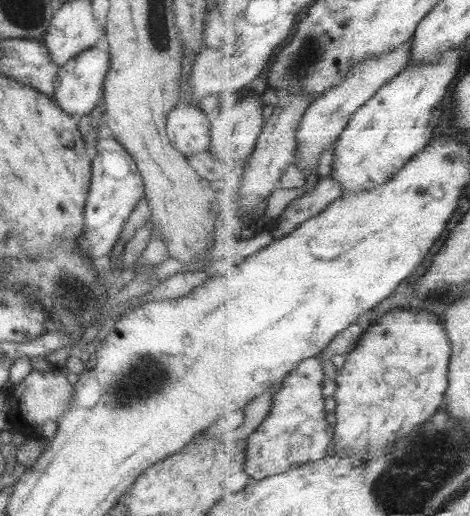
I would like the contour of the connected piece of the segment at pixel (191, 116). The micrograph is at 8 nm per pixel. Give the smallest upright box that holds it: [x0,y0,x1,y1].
[167,103,211,154]

